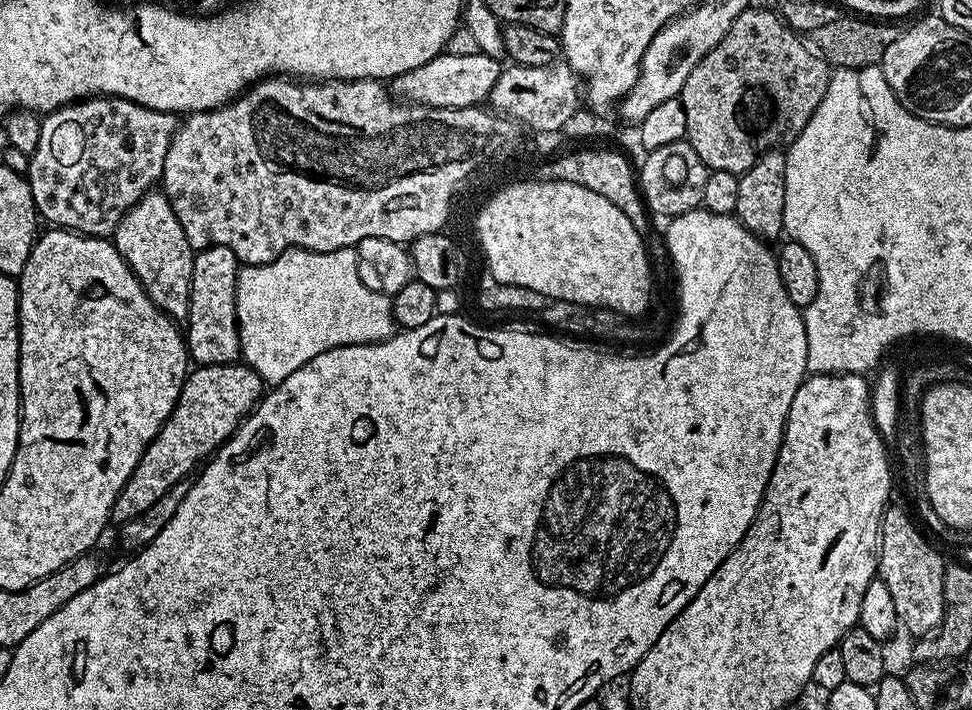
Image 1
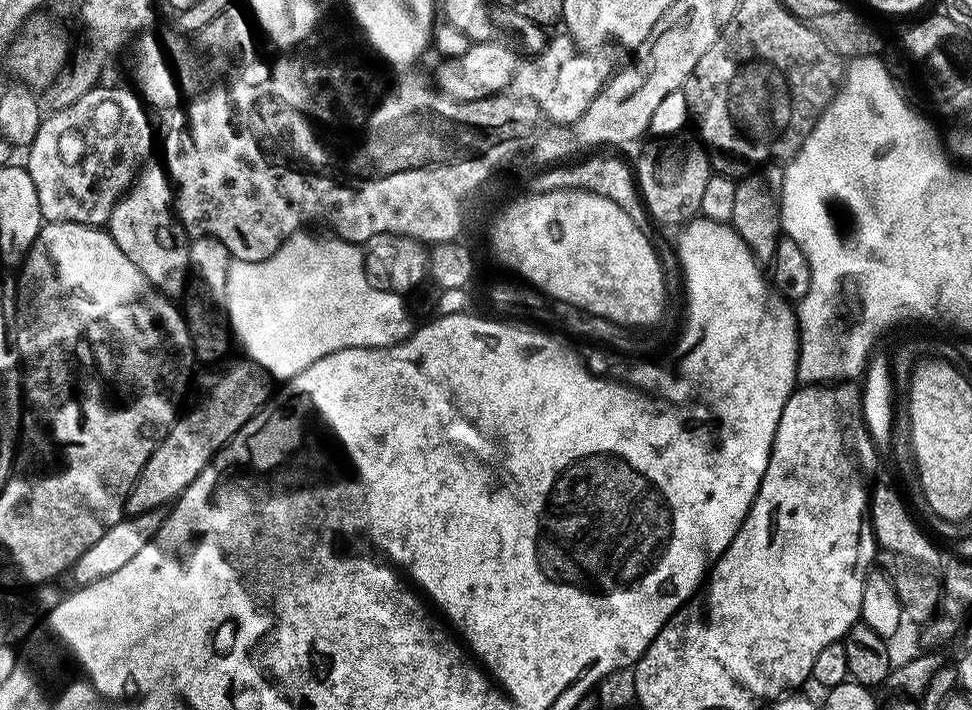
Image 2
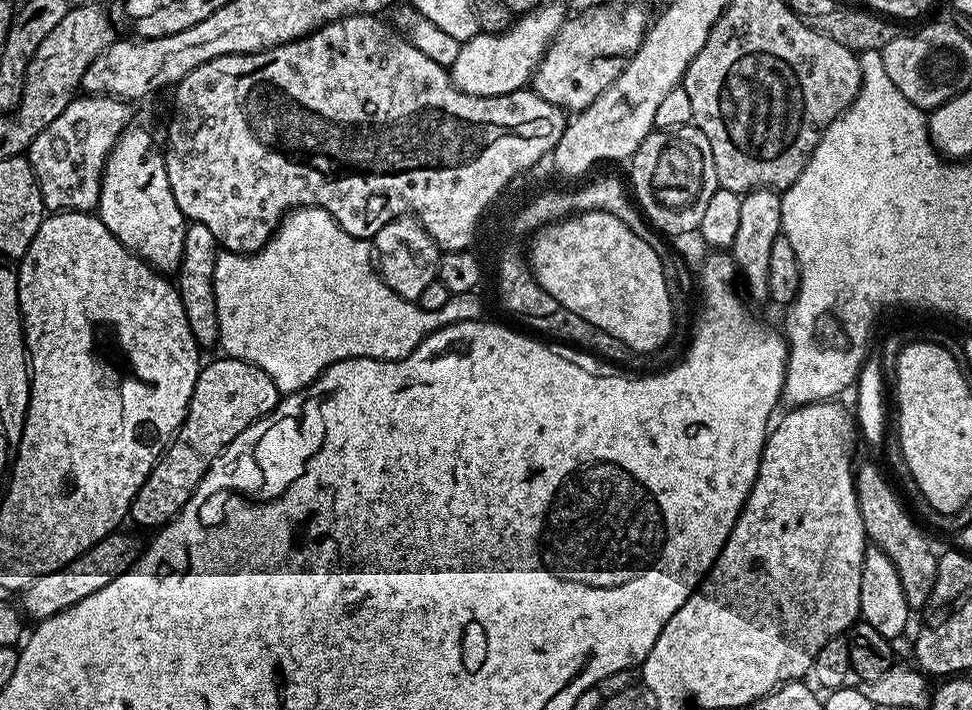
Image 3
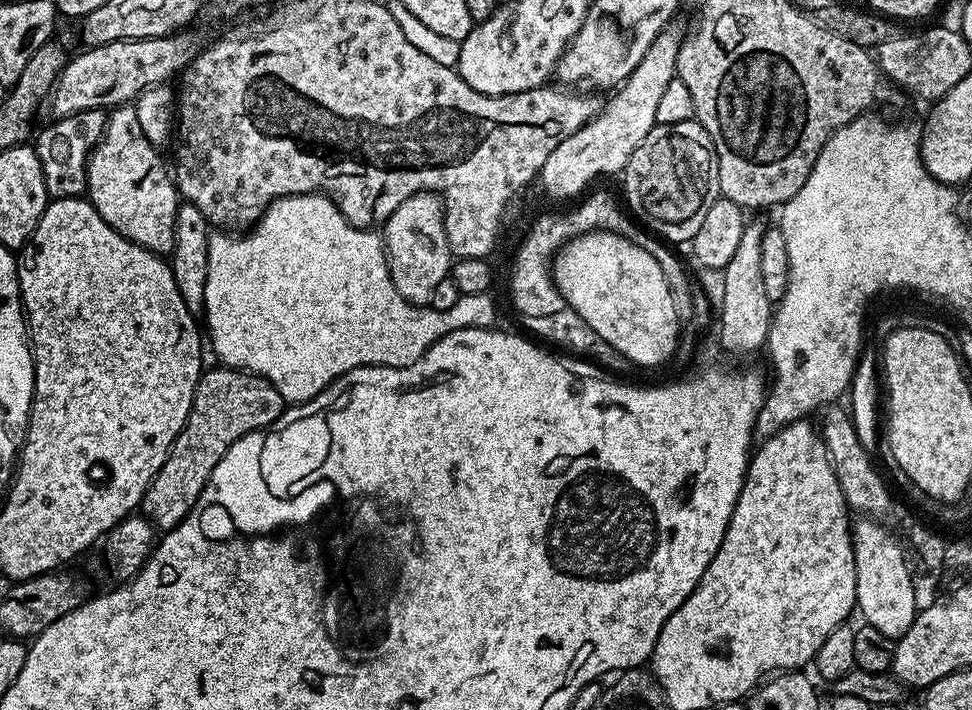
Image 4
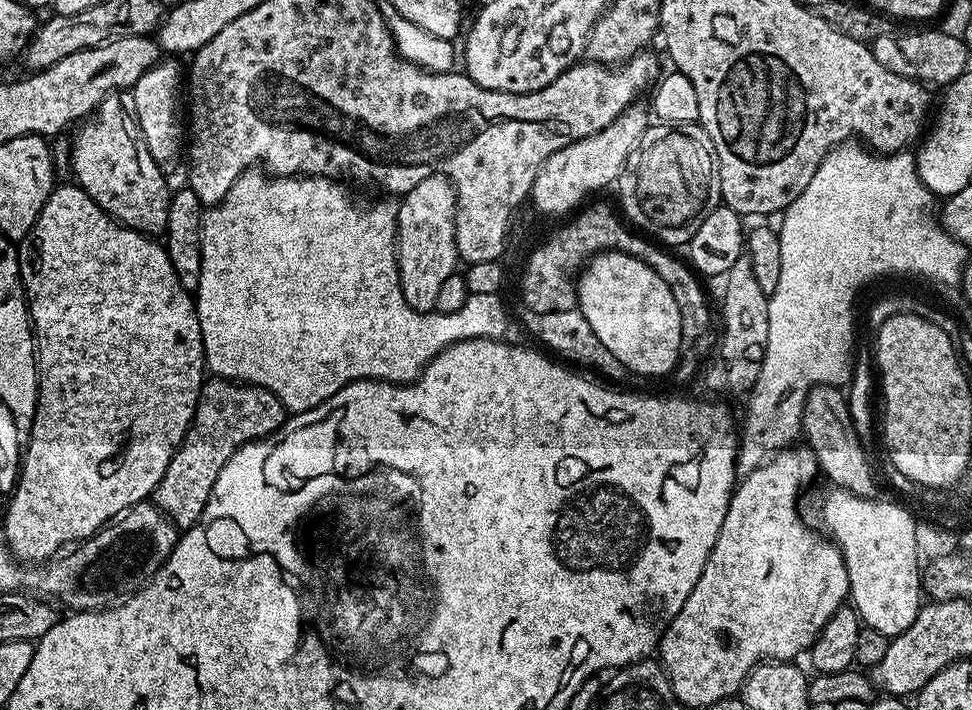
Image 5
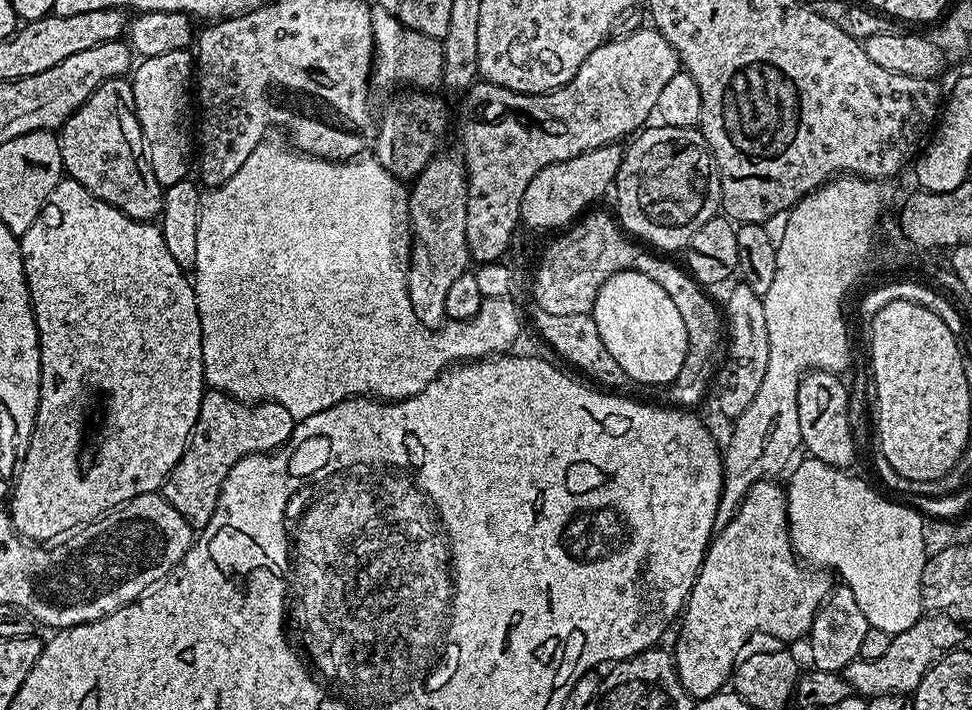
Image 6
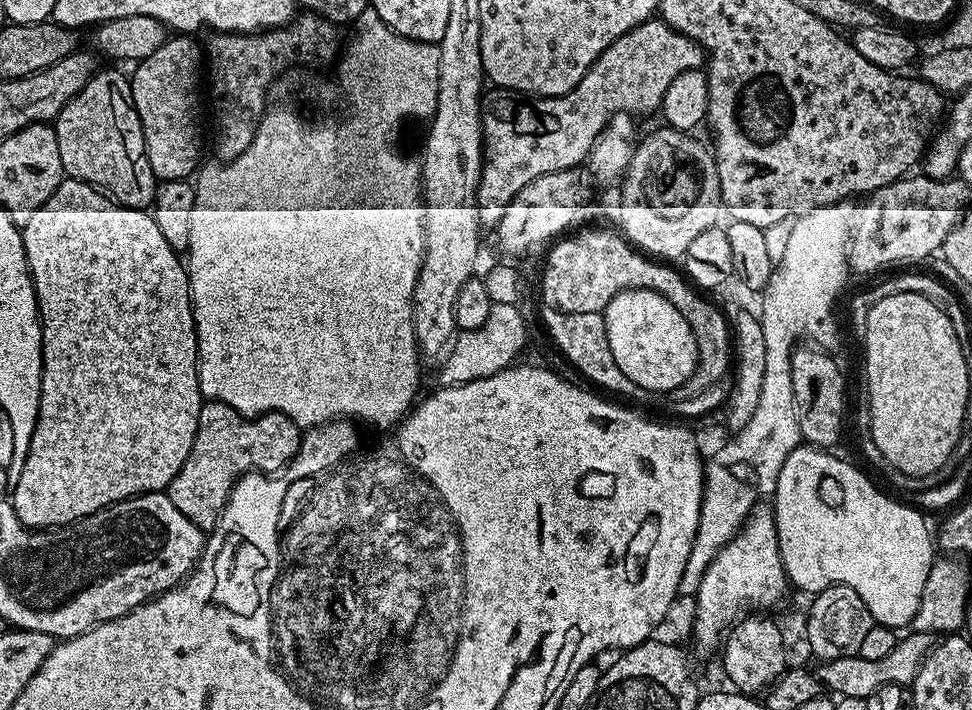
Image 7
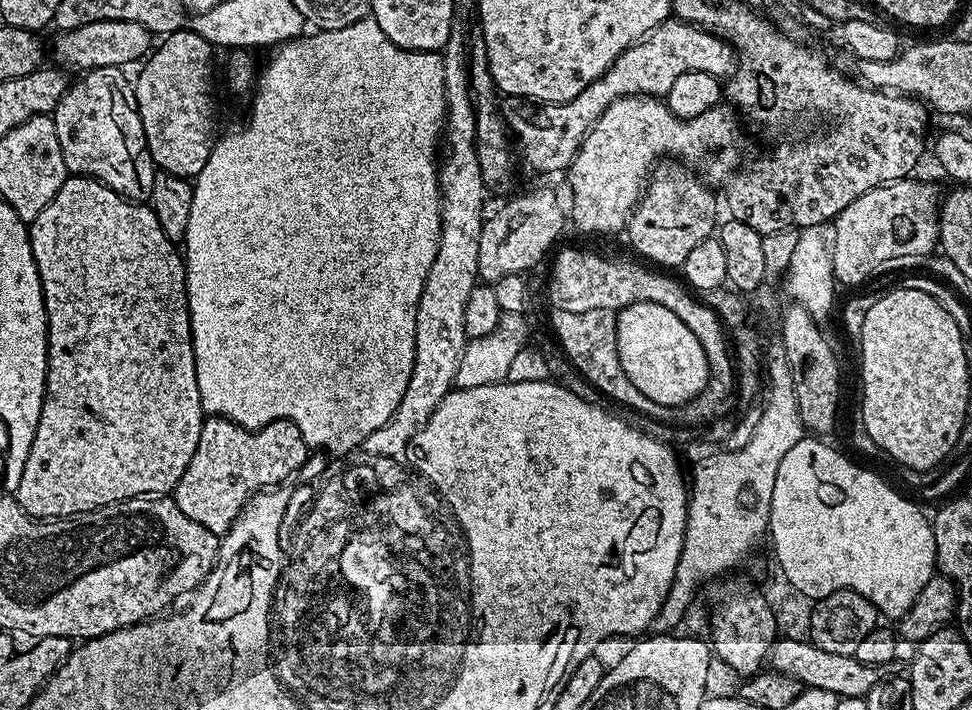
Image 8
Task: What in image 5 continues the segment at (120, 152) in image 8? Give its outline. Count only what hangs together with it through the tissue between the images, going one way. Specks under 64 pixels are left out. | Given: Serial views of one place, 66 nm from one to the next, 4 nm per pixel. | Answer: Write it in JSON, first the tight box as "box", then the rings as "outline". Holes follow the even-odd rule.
{"box":[70,95,170,234],"outline":[[[119,95],[103,100],[94,115],[83,125],[70,152],[70,168],[76,171],[75,183],[118,224],[143,234],[163,233],[168,226],[170,187],[164,181],[161,165],[150,158],[146,142],[140,137],[135,115]]]}

